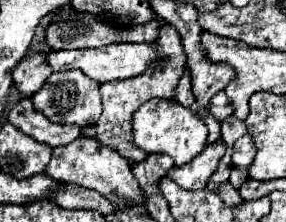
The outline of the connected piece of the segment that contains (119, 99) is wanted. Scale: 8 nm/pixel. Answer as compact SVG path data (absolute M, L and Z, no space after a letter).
M161 23L159 29L159 37L157 37L157 53L161 57L167 57L169 63L165 69L161 71L145 71L141 77L131 77L131 79L123 79L123 81L109 81L101 85L101 99L103 99L103 113L97 121L97 139L119 151L121 157L125 157L127 161L141 161L147 157L145 151L137 149L133 145L133 135L131 135L131 121L133 121L133 113L149 99L153 97L161 97L161 99L173 99L175 97L175 87L183 75L183 67L185 67L185 51L181 49L181 39L179 33L169 25L169 23Z

